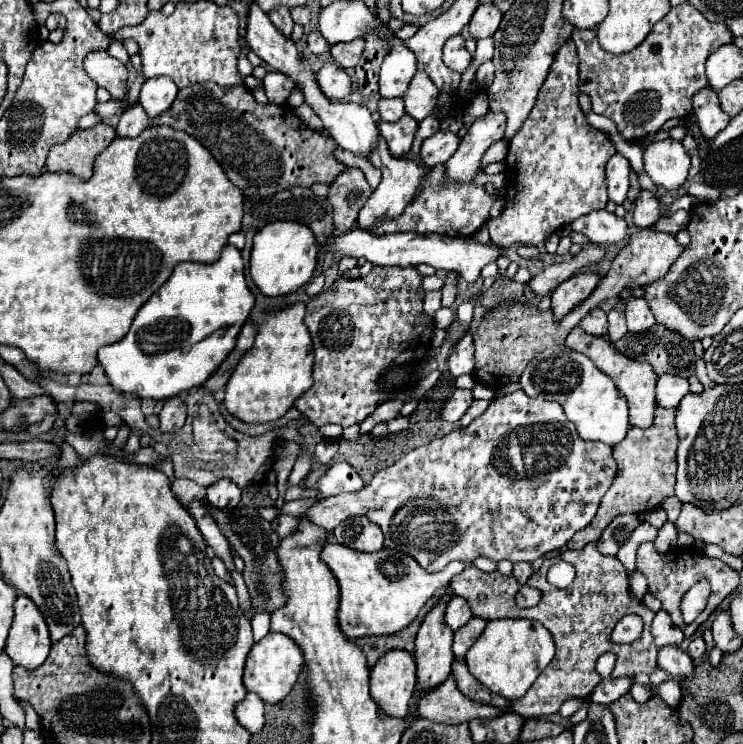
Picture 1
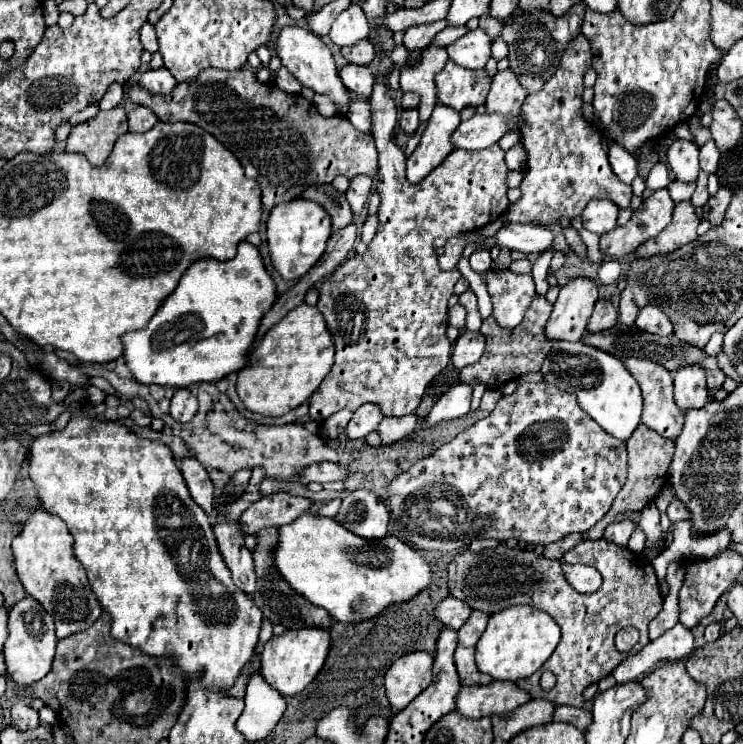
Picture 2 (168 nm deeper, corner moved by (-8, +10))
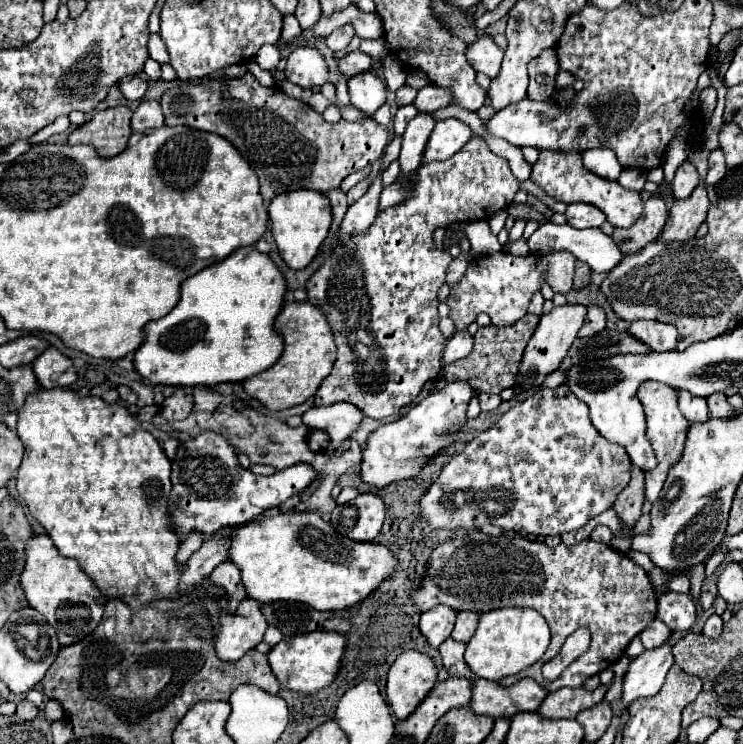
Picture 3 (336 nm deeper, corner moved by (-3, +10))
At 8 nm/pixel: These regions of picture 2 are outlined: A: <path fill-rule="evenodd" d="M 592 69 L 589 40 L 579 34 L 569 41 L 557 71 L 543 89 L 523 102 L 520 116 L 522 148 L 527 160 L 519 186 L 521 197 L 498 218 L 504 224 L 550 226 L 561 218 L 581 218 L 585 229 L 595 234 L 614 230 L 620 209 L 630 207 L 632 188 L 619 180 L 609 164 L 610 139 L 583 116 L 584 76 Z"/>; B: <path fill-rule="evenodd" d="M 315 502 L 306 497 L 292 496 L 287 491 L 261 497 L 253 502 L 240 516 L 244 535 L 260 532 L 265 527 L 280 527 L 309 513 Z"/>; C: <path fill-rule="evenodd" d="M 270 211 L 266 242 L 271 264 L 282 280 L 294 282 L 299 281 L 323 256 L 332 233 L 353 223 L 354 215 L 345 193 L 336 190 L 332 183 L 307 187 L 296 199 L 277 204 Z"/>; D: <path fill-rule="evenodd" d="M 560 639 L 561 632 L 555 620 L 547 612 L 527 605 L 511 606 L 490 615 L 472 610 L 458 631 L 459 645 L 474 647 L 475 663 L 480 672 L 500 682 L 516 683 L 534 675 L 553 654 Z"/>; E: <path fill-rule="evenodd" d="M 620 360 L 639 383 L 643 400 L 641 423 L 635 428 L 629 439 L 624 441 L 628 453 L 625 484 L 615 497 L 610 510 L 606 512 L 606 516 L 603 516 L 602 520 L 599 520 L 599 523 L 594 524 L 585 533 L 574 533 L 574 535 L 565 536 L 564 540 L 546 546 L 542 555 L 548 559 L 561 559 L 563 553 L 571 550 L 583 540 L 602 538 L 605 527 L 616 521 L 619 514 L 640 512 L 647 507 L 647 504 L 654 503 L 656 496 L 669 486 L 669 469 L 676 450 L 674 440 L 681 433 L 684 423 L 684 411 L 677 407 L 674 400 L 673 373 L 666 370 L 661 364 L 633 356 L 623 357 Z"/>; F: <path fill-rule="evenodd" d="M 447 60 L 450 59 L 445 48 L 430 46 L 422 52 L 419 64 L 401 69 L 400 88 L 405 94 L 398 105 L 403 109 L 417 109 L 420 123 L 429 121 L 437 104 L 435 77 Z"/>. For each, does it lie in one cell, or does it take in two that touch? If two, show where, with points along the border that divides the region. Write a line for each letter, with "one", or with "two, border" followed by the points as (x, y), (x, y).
A: two, border (619, 209), (608, 198), (593, 198), (582, 209), (580, 216)
B: one
C: two, border (297, 198), (316, 202), (329, 216), (333, 231)
D: two, border (490, 615), (483, 631), (474, 647)
E: two, border (641, 423), (657, 432), (673, 441)
F: two, border (405, 93), (407, 91), (414, 91), (418, 95), (419, 102), (416, 108)

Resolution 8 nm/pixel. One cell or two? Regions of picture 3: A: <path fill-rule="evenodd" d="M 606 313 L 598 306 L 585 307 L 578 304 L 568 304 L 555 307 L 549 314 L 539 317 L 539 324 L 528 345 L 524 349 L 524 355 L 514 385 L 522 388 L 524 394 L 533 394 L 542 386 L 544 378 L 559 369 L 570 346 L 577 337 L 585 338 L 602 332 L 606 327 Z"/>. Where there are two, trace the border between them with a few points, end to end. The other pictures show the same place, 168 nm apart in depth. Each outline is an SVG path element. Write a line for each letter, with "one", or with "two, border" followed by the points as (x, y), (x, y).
A: two, border (587, 307), (585, 320), (577, 332), (578, 336)

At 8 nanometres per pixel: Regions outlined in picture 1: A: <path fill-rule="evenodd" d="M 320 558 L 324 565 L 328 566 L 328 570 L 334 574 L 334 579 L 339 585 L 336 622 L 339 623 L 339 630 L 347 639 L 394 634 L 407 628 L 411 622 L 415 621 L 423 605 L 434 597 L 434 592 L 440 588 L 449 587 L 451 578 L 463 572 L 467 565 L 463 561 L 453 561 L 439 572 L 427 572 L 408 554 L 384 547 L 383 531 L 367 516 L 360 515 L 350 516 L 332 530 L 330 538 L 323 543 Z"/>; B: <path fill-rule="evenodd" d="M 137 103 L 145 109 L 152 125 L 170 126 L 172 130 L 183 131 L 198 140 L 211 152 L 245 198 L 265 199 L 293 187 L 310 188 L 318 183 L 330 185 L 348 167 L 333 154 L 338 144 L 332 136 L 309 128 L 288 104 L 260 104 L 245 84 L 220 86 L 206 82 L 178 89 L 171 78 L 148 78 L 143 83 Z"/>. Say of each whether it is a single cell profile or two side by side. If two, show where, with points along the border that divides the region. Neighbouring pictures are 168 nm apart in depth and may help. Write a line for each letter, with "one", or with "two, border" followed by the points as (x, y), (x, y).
A: two, border (330, 538), (360, 551), (373, 551), (384, 547)
B: two, border (178, 89), (170, 105), (151, 119)

